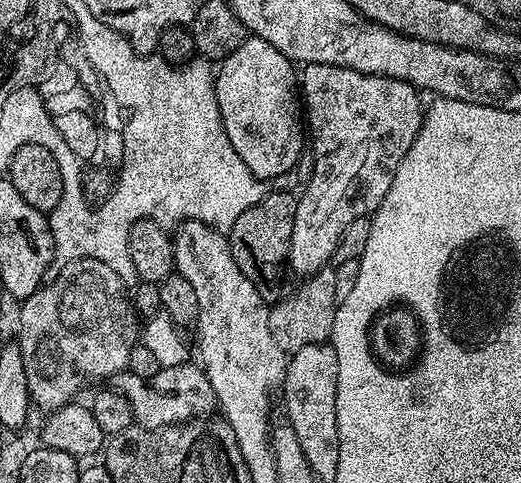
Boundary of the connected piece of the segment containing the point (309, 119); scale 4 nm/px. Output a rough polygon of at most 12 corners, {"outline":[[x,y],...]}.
{"outline":[[331,64],[299,74],[315,172],[287,266],[332,263],[421,128],[403,80]]}

